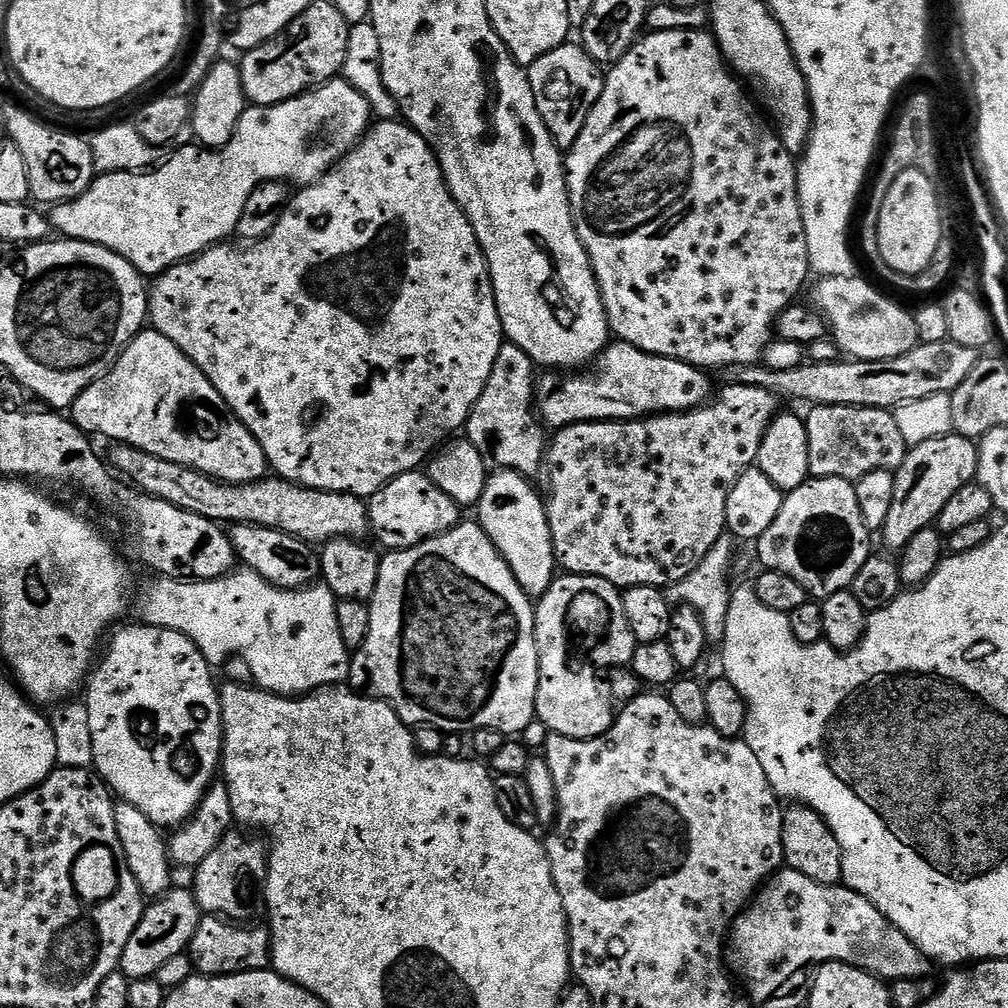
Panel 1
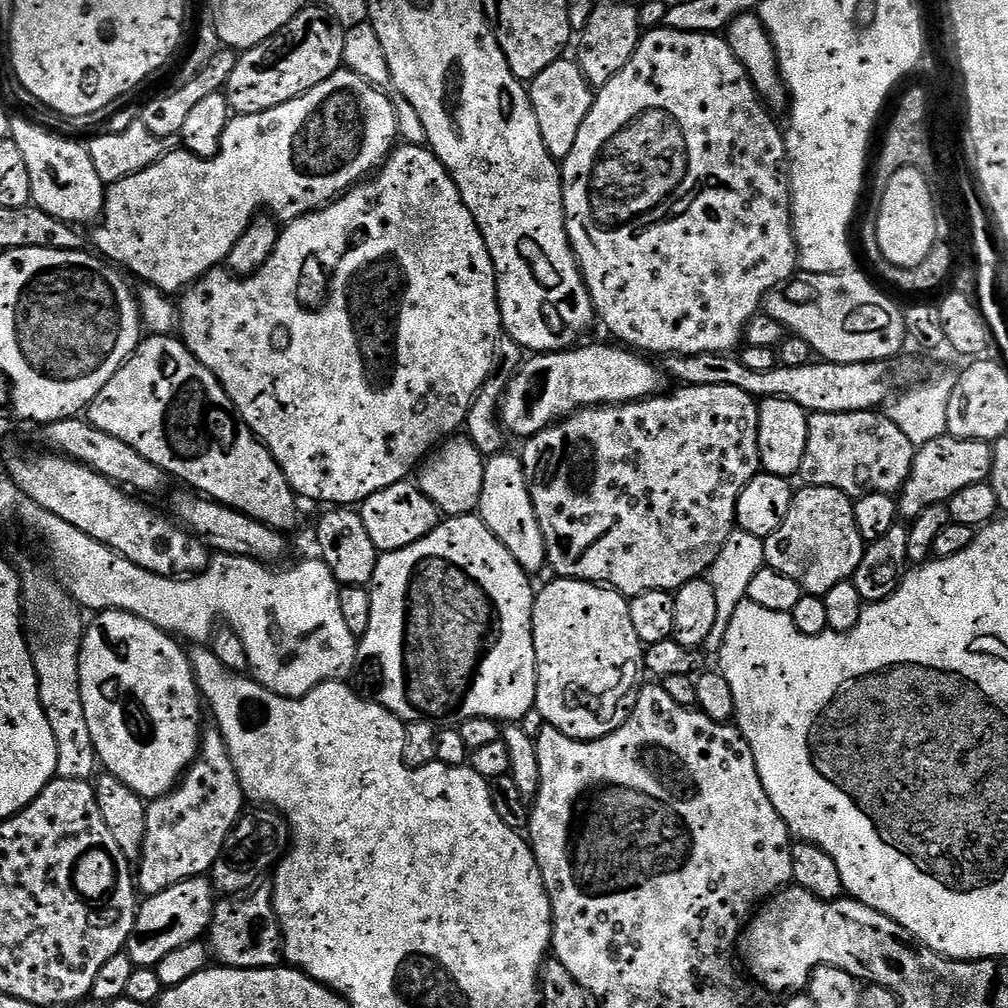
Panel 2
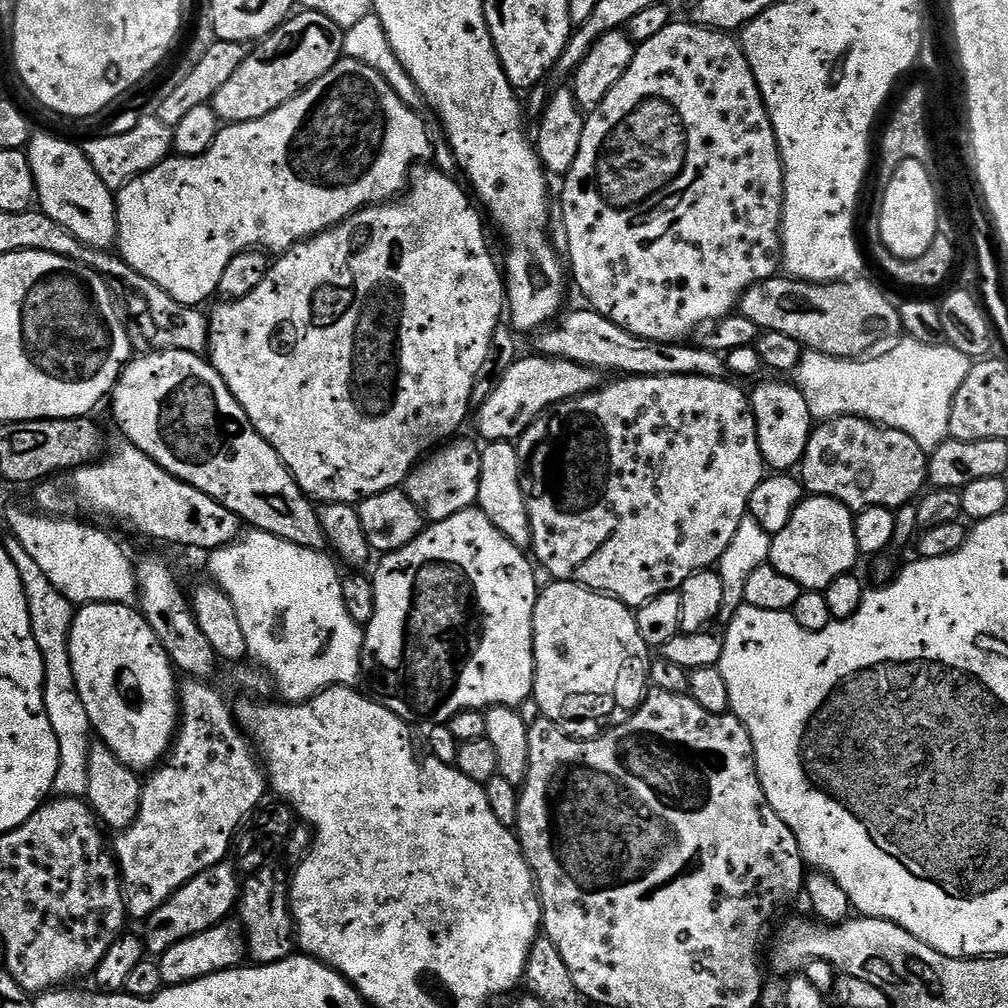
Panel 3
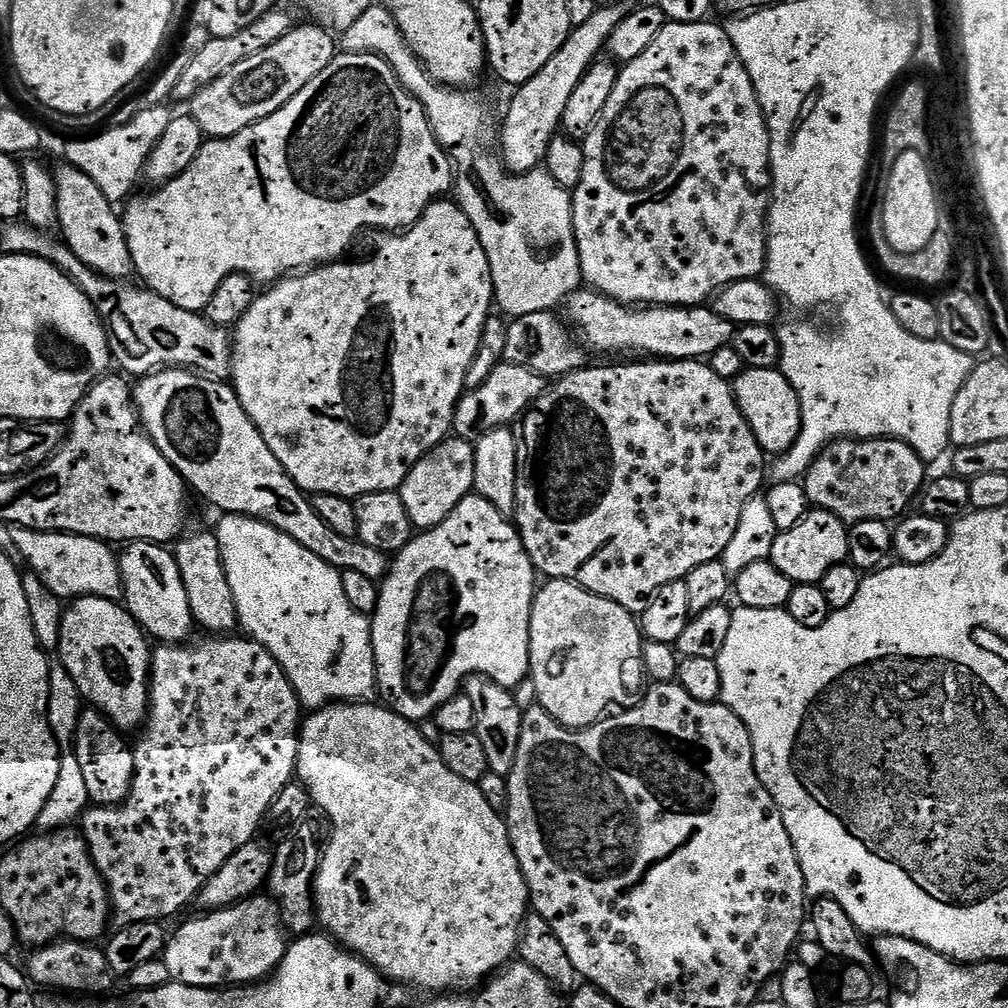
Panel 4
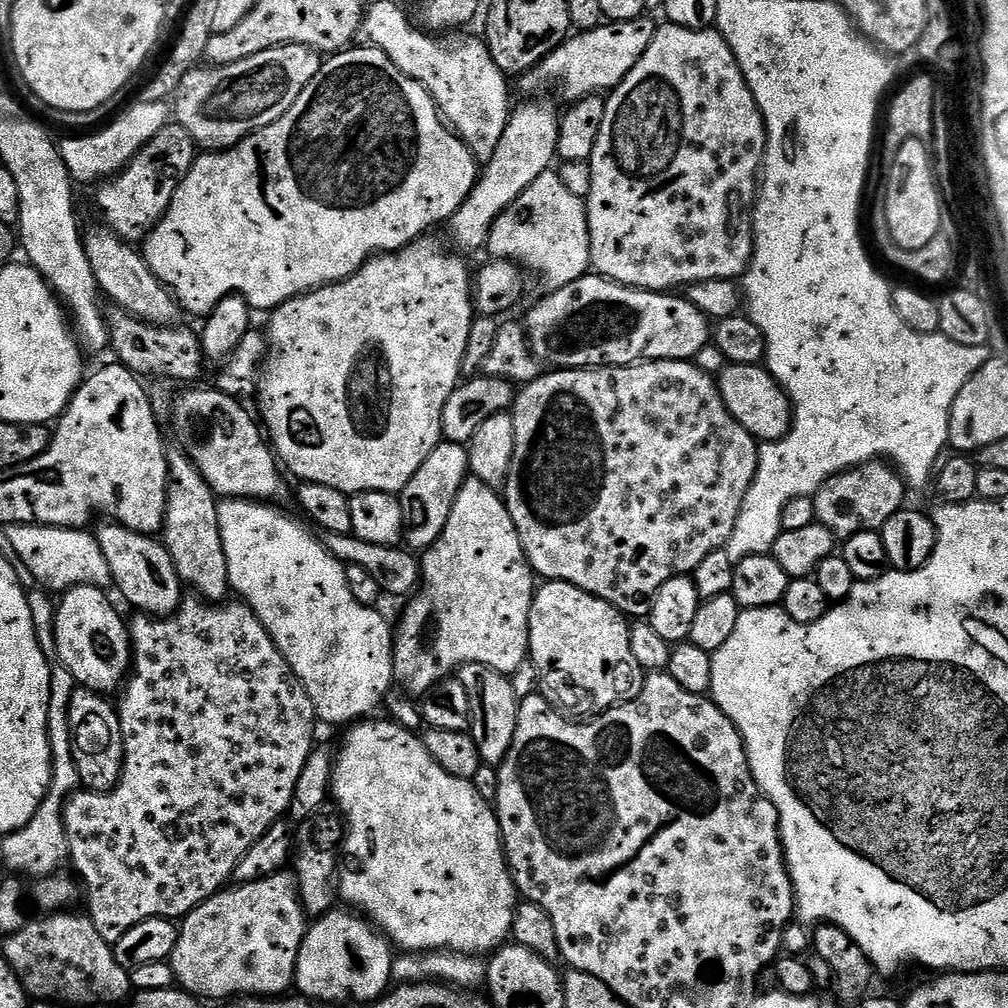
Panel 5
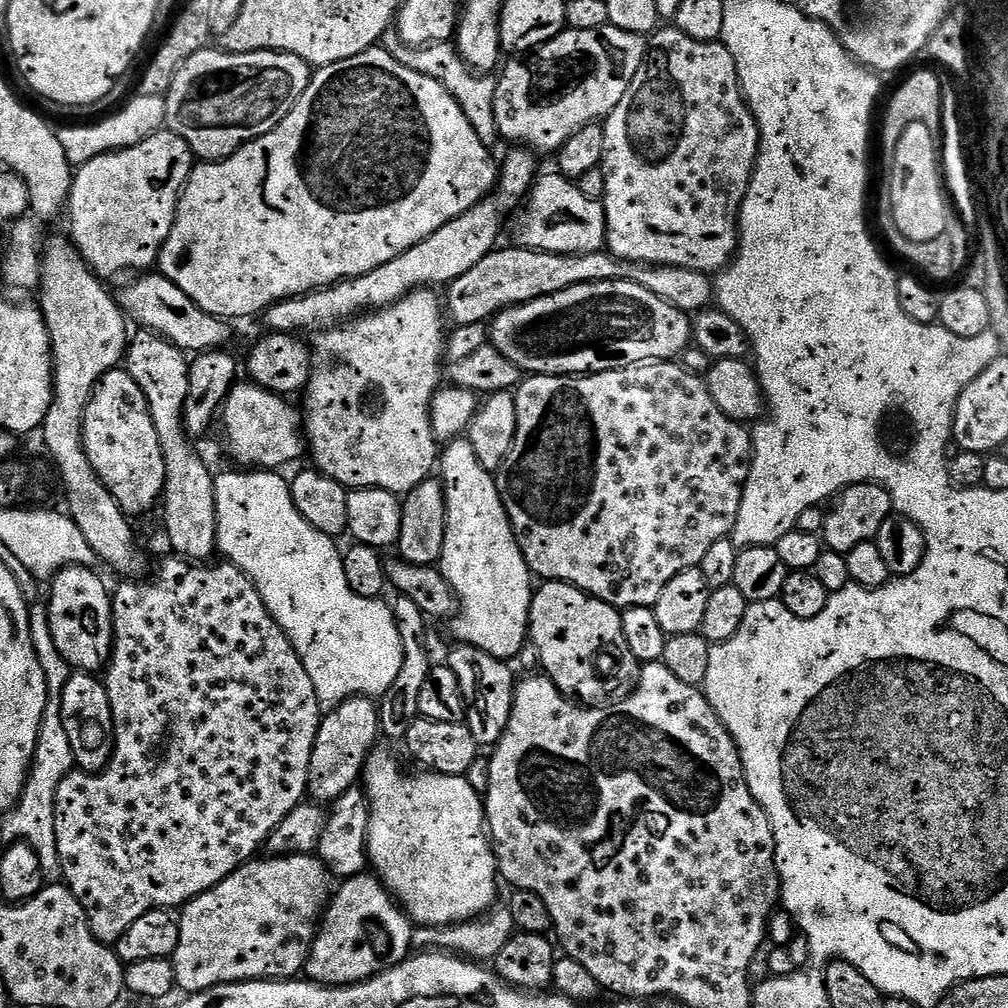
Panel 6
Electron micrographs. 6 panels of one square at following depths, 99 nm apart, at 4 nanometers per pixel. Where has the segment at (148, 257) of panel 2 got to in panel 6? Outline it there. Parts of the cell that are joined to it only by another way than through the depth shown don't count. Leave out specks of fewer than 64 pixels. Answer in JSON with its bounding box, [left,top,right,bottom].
[159,46,498,318]

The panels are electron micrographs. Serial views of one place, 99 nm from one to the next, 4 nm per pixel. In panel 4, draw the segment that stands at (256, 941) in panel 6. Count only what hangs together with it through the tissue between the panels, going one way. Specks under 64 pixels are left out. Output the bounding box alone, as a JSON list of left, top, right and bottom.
[162,894,286,988]

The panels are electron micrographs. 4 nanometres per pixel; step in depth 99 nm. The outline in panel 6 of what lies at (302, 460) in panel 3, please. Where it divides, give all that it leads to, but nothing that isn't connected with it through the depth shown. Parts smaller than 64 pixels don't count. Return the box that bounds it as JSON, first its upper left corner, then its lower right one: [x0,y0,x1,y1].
[302,290,446,494]

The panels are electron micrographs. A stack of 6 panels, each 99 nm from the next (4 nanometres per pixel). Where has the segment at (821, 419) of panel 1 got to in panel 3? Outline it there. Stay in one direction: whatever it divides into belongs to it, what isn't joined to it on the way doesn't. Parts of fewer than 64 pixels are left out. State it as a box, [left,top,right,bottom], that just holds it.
[798,416,928,514]

